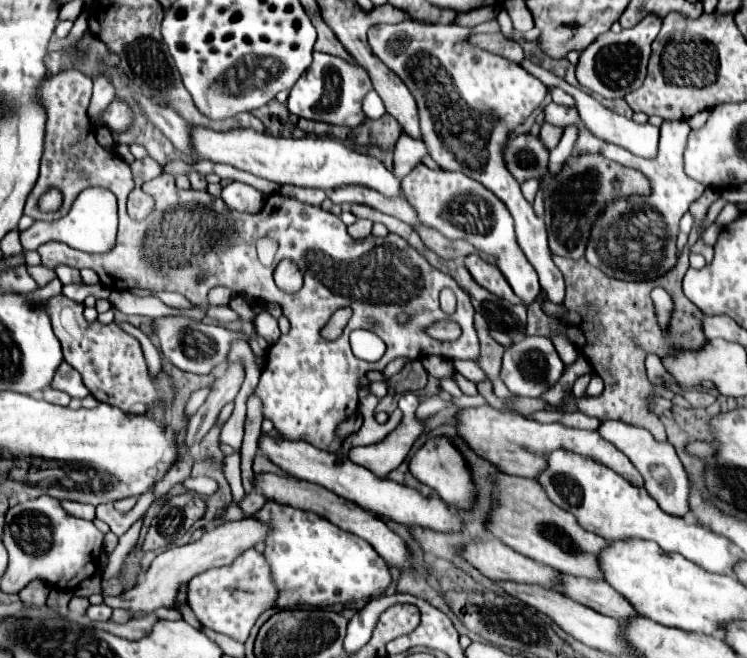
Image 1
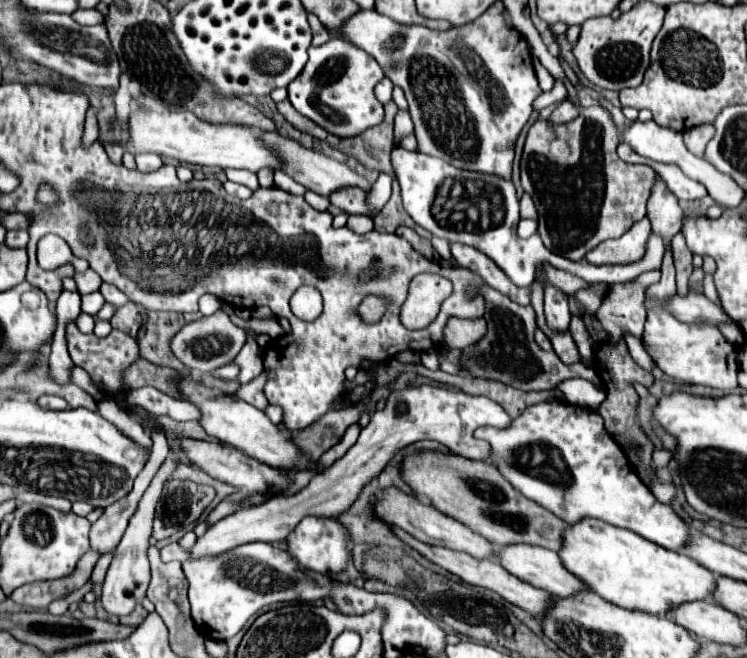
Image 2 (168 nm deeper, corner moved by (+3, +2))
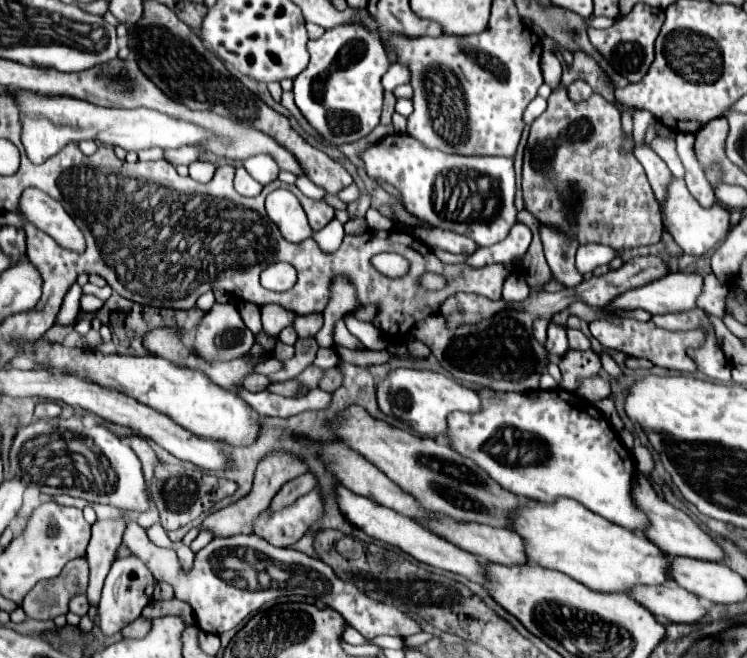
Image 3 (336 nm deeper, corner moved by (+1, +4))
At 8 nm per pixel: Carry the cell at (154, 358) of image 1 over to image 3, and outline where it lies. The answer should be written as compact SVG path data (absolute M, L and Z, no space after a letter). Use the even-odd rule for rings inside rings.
M124 519L120 521L96 521L92 525L92 539L88 543L86 559L90 565L90 583L88 583L88 603L98 605L104 579L110 571L112 561L116 559L116 549L122 543Z

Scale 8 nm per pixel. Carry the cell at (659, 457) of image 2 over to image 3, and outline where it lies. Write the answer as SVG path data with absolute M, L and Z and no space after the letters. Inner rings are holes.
M635 445L632 449L637 471L649 474L654 468L654 461L650 450L643 445Z

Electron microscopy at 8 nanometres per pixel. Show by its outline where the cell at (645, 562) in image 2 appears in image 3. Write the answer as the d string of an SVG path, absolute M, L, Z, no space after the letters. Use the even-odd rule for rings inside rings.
M568 497L554 499L552 503L524 499L524 503L528 503L528 507L520 511L516 527L510 529L524 539L524 547L528 547L528 559L532 559L532 563L544 569L560 571L582 585L604 593L668 581L668 555L652 545L644 535L610 523Z

